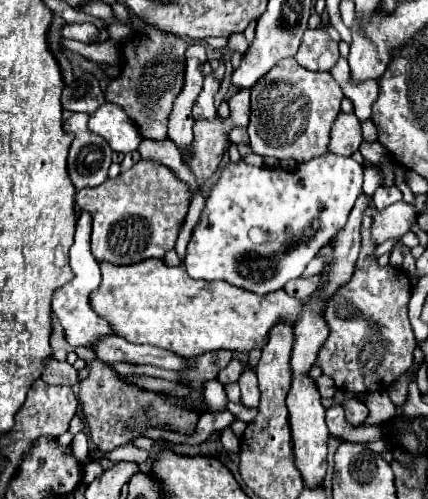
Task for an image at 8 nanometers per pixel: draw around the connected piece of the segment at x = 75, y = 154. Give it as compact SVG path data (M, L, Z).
M72 113L70 119L64 121L66 133L74 135L68 155L68 173L76 191L104 183L112 163L110 145L106 145L102 137L94 137L94 133L86 129L86 121L88 117L82 113Z

